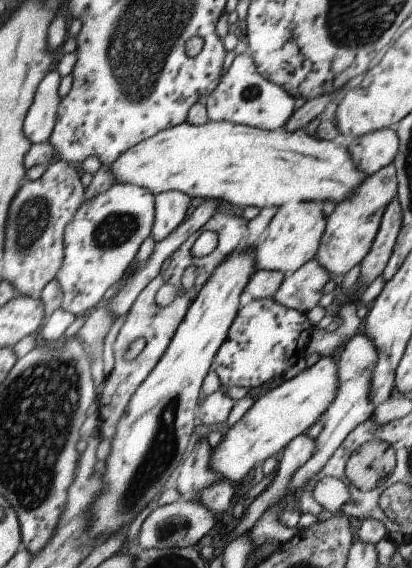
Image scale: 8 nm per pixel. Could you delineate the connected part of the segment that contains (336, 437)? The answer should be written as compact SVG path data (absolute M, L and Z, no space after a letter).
M354 333L344 344L343 351L337 359L338 390L335 399L322 413L325 415L325 423L316 439L313 455L292 475L286 494L297 487L303 487L306 481L319 471L319 468L329 459L329 456L339 447L339 444L352 429L355 429L362 421L368 420L374 409L371 403L370 383L374 372L376 359L378 358L375 344L365 333Z

